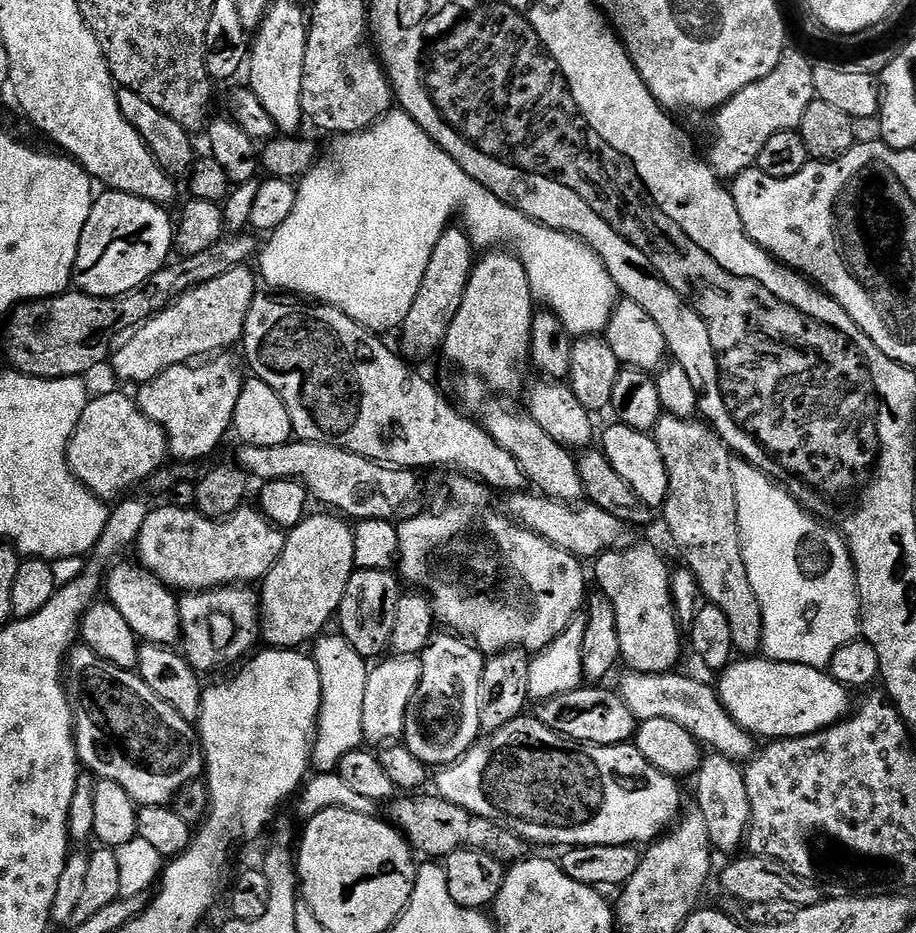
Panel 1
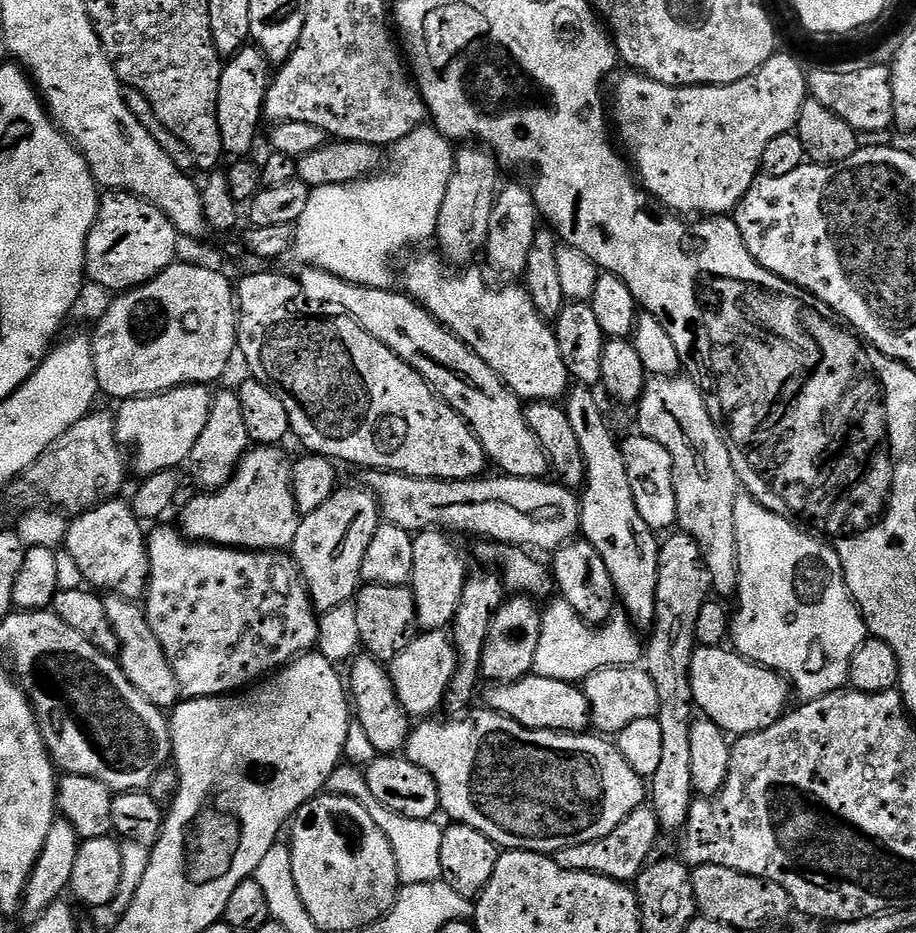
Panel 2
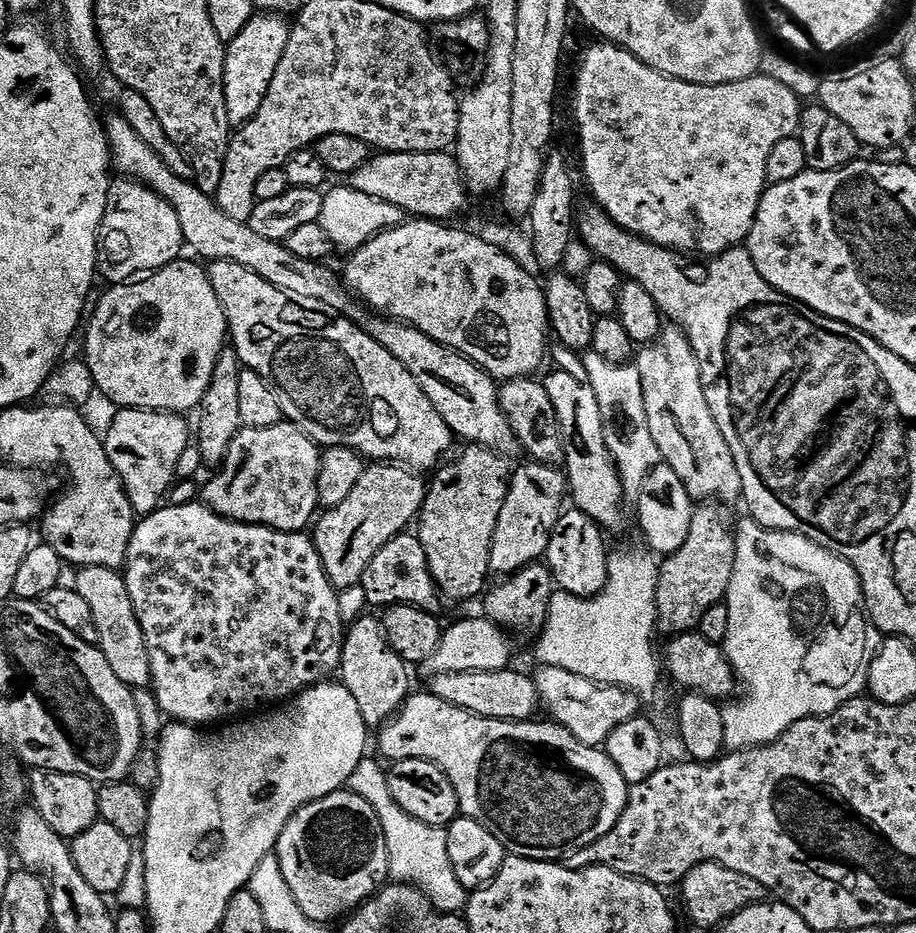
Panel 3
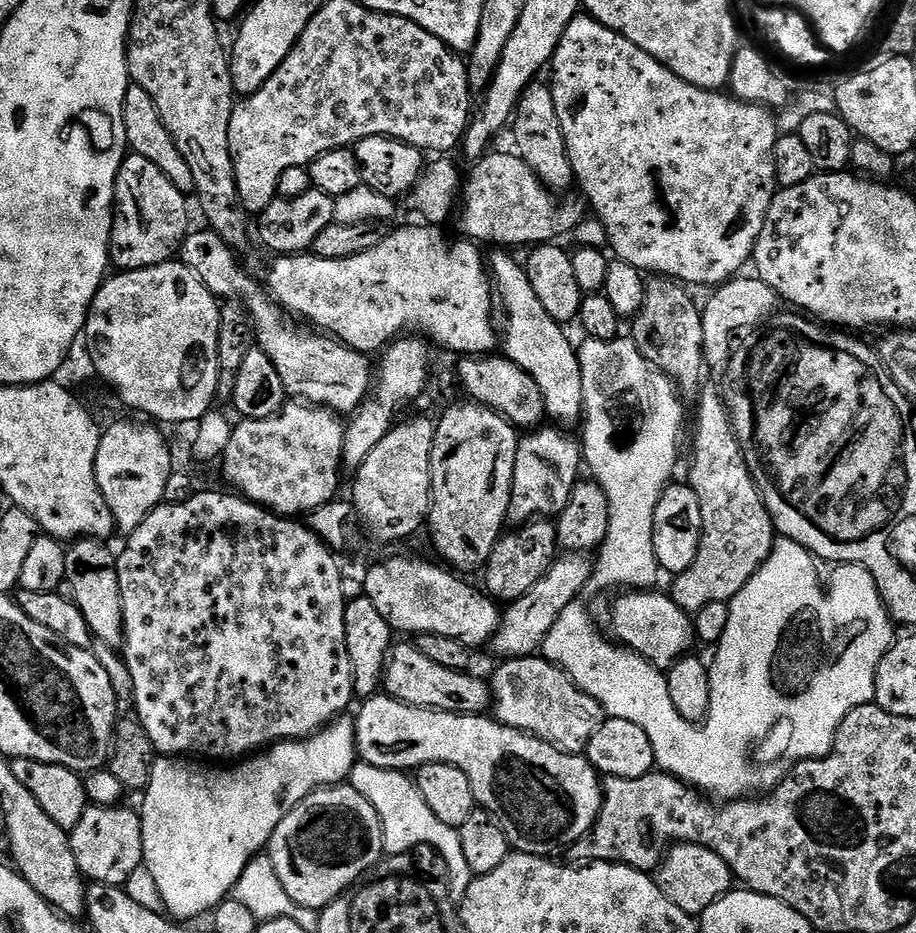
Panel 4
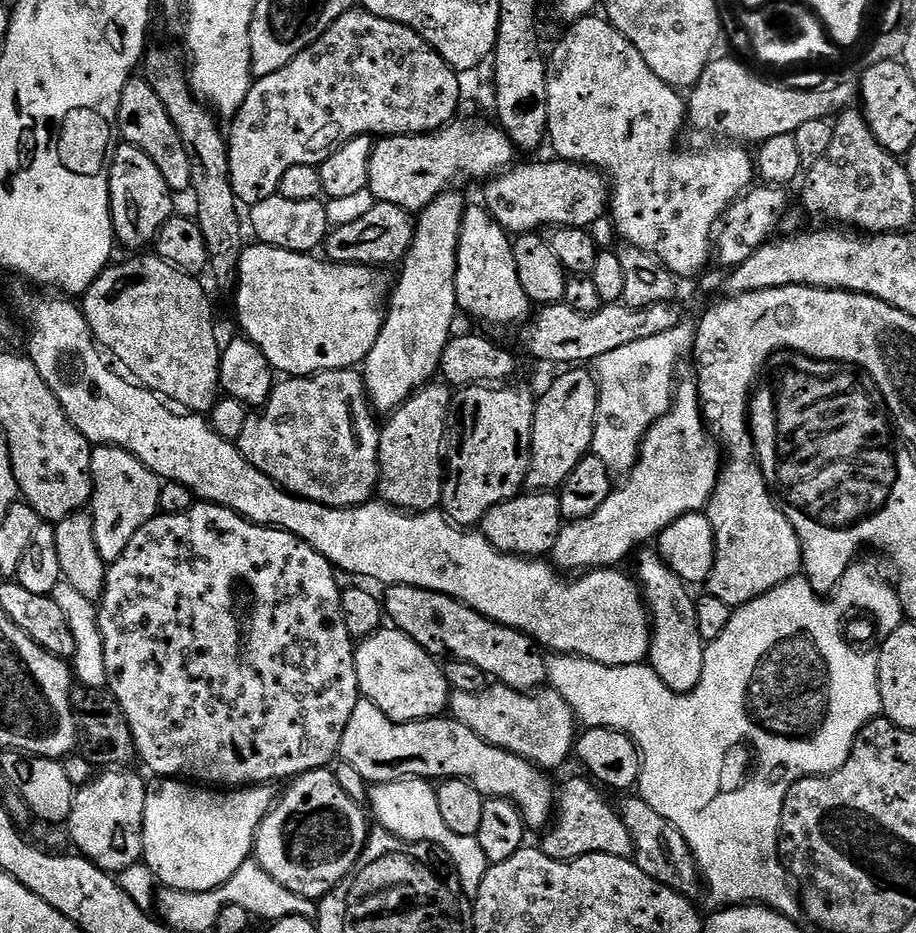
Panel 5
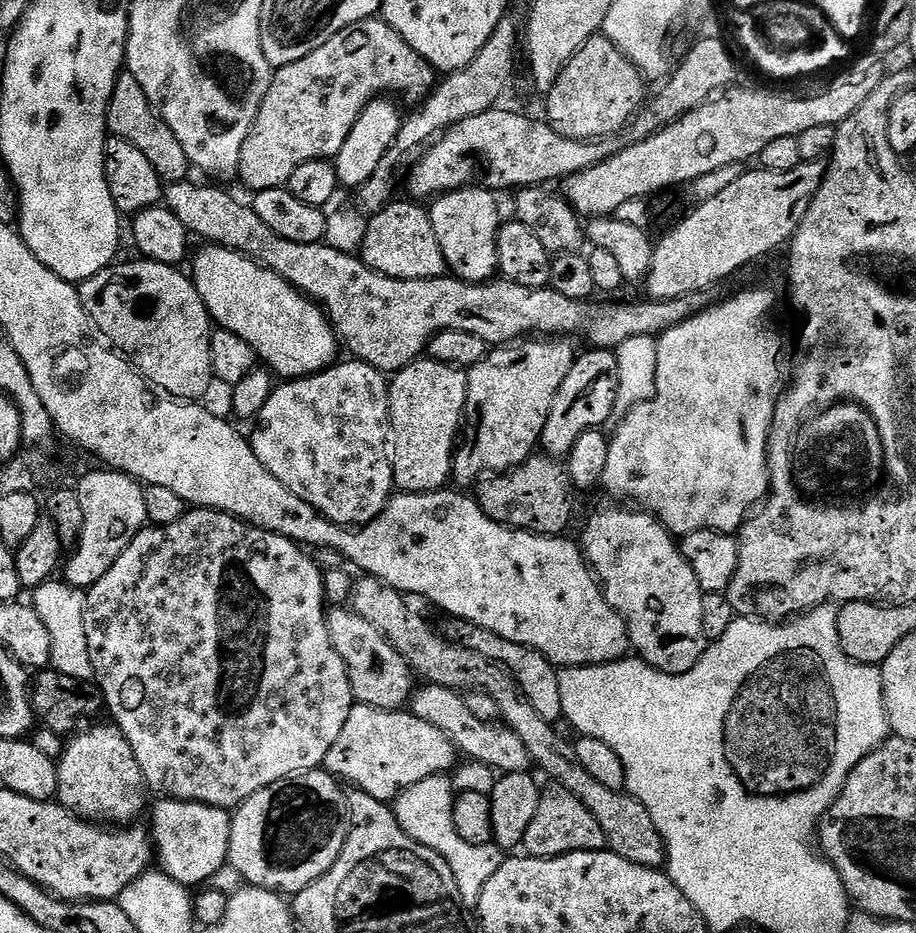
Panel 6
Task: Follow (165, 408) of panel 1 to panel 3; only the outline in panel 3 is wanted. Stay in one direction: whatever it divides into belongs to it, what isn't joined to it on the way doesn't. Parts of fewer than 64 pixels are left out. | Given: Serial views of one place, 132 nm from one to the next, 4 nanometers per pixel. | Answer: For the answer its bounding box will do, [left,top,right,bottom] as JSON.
[103,408,190,517]

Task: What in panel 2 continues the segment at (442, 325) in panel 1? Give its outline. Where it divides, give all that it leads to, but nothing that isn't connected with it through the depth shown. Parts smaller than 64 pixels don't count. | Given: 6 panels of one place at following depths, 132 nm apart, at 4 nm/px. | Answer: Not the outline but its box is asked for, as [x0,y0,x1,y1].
[434,146,502,266]

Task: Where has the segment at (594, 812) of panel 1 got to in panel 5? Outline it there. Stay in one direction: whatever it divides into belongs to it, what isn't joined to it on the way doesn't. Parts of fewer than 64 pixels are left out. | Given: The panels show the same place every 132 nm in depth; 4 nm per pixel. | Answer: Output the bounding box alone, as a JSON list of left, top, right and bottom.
[338,698,558,829]

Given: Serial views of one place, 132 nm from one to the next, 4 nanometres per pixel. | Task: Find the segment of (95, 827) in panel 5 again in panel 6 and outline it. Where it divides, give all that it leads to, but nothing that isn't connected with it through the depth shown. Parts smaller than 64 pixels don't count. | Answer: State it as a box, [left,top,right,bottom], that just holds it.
[58,723,150,826]

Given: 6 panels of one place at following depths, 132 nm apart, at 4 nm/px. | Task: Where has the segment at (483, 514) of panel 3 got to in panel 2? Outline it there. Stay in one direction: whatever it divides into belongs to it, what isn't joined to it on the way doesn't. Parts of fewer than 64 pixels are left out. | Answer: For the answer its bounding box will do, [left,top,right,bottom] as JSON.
[410,530,470,632]

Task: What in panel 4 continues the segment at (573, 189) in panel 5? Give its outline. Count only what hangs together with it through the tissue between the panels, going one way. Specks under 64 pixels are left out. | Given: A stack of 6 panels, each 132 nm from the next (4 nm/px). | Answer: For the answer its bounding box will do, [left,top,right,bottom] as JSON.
[460,151,586,250]

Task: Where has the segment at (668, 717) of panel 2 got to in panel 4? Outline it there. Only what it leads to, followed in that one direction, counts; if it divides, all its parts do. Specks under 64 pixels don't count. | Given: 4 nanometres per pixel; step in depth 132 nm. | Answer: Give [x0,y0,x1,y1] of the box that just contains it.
[670,387,778,614]

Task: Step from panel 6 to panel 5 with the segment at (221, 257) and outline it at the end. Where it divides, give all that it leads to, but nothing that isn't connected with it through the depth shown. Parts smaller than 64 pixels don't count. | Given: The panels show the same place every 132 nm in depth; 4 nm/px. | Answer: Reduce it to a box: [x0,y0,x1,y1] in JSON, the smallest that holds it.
[234,242,390,378]

